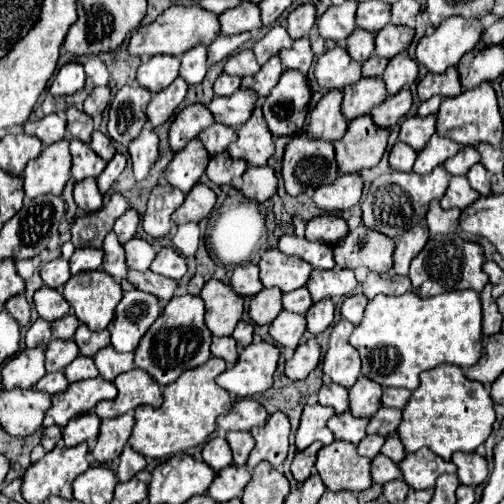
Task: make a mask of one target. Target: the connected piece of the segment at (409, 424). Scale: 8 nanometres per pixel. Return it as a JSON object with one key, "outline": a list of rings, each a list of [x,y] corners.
{"outline":[[[439,364],[421,374],[421,386],[411,394],[403,408],[403,420],[397,428],[399,438],[407,452],[417,452],[427,446],[443,460],[451,460],[455,452],[473,452],[481,446],[495,422],[493,400],[489,390],[475,380],[465,378],[463,370],[453,364]]]}

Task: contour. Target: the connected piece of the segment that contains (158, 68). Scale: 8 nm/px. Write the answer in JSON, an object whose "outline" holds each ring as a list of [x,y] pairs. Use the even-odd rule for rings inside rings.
{"outline":[[[153,56],[147,58],[137,70],[137,82],[151,92],[167,88],[179,76],[179,58],[177,56]]]}

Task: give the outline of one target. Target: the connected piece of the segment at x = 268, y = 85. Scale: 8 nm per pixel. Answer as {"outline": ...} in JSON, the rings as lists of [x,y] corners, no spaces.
{"outline":[[[273,56],[265,66],[261,66],[261,70],[255,76],[243,78],[241,88],[251,88],[259,94],[259,98],[265,98],[273,90],[273,86],[279,82],[281,72],[283,72],[283,64],[279,56]]]}

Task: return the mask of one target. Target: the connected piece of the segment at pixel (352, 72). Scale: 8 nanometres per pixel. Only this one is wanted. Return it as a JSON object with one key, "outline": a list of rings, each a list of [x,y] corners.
{"outline":[[[335,46],[317,60],[315,78],[319,86],[343,90],[343,86],[355,84],[361,78],[361,64],[357,64],[345,48]]]}

